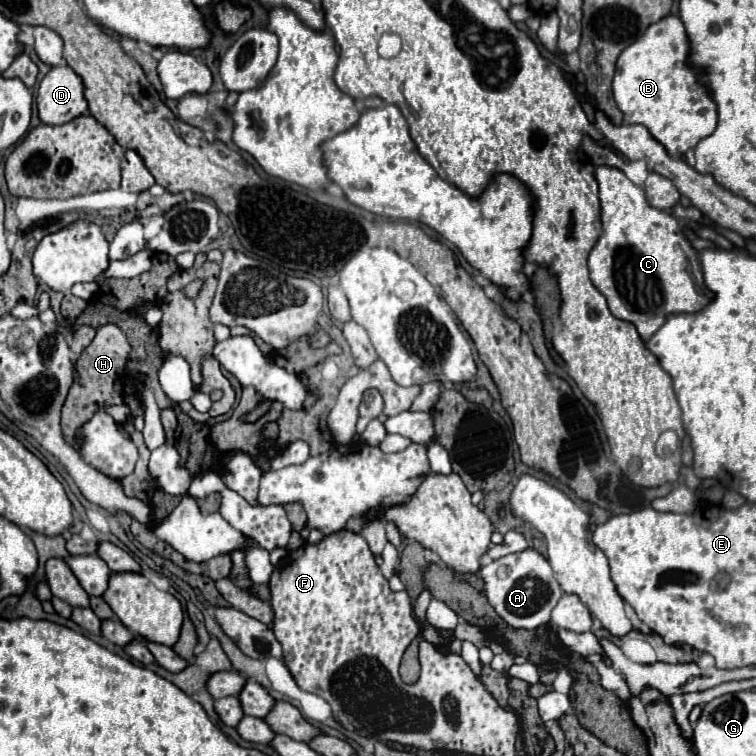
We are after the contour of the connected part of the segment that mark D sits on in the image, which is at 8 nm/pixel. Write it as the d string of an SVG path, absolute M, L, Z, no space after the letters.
M69 66L51 68L39 84L37 114L43 124L65 124L87 112L83 82Z

